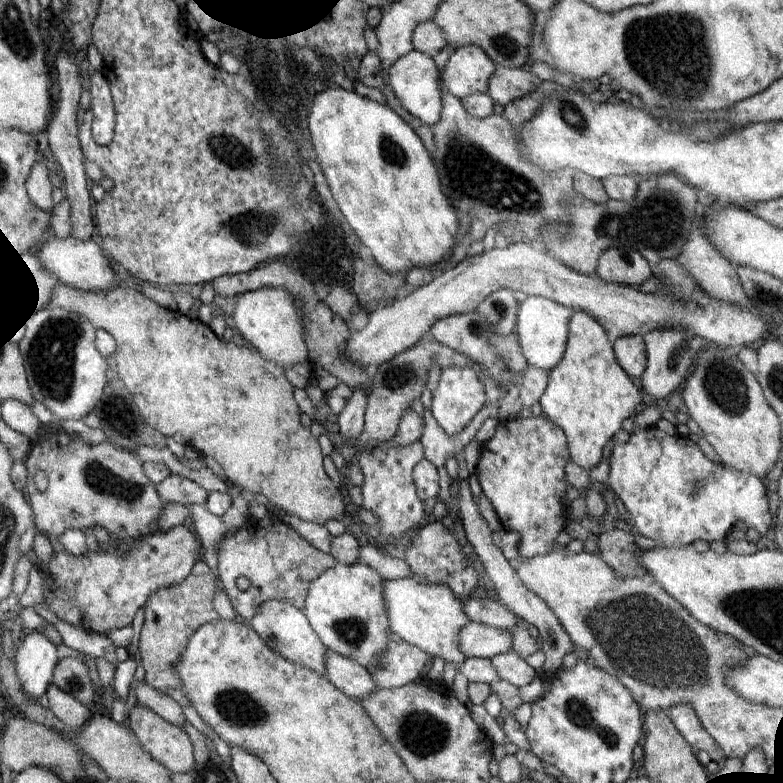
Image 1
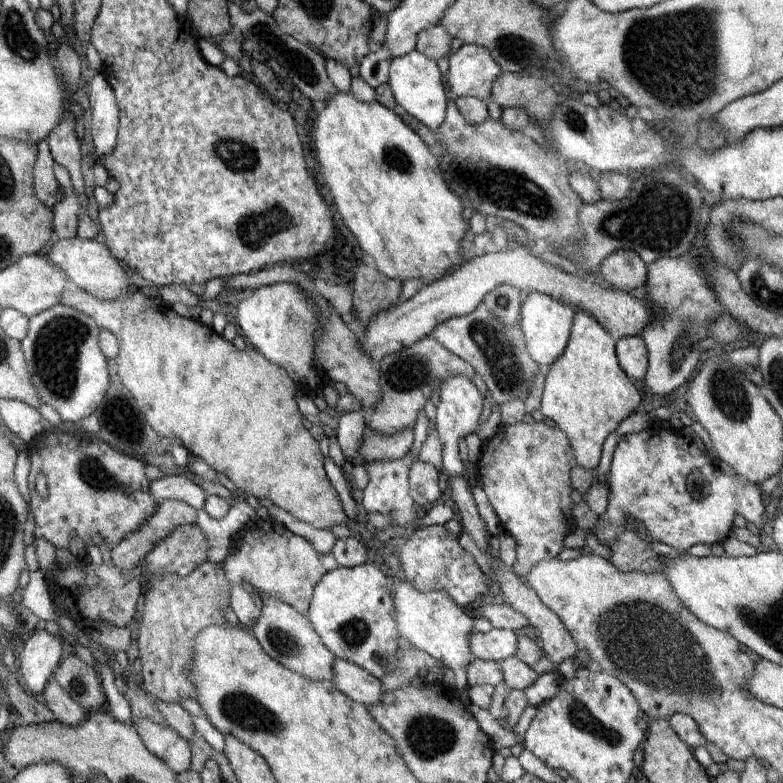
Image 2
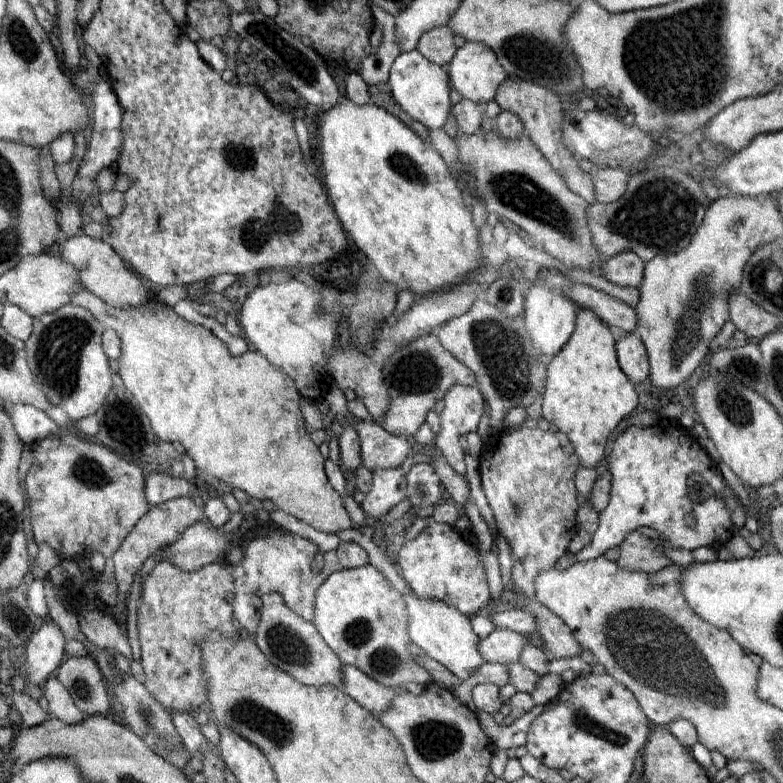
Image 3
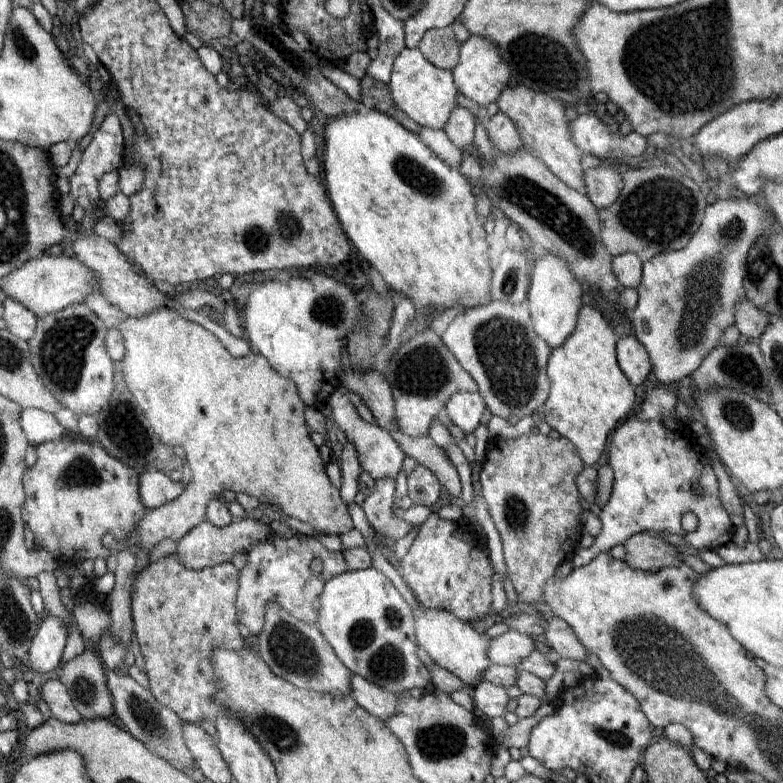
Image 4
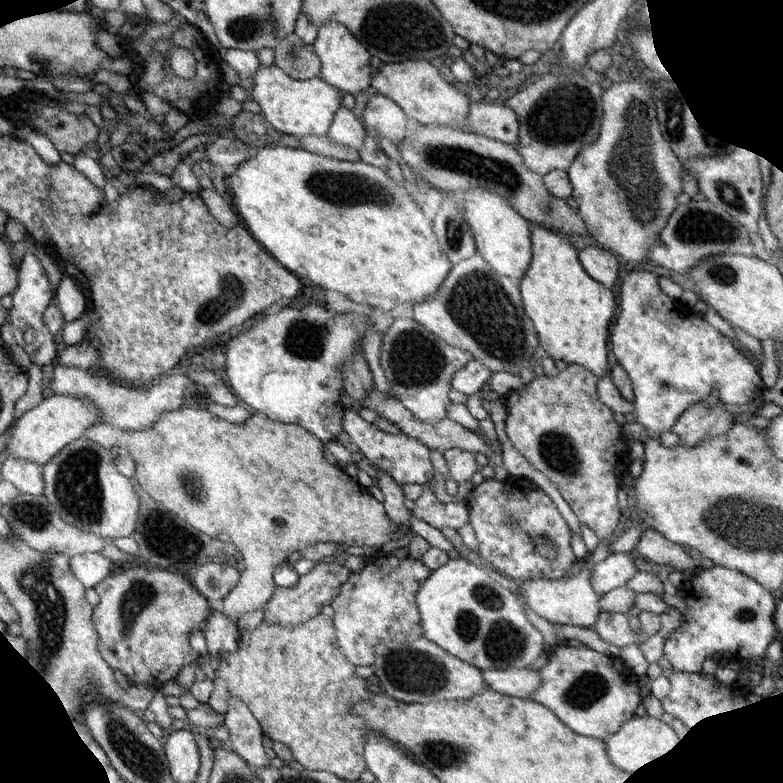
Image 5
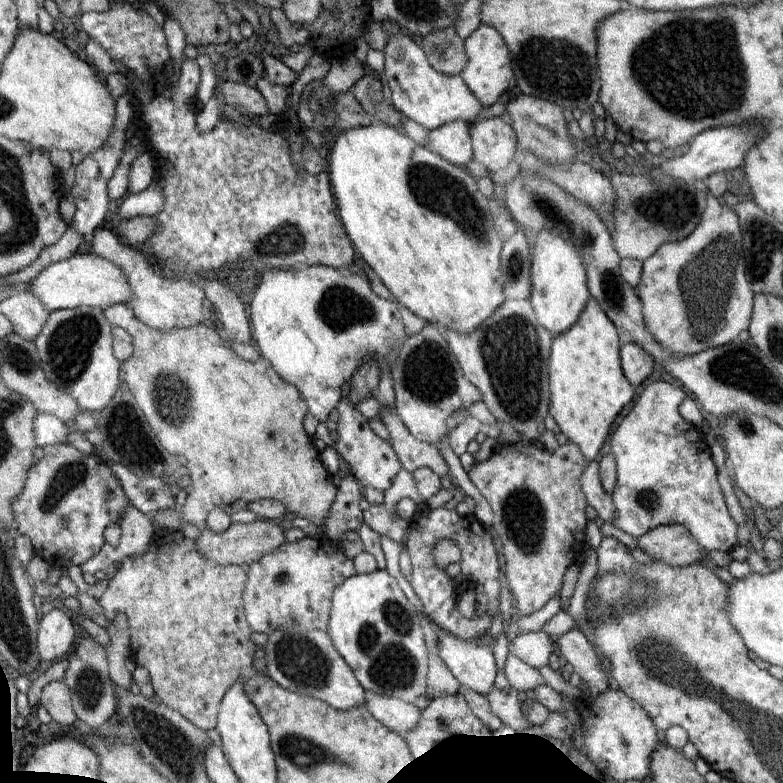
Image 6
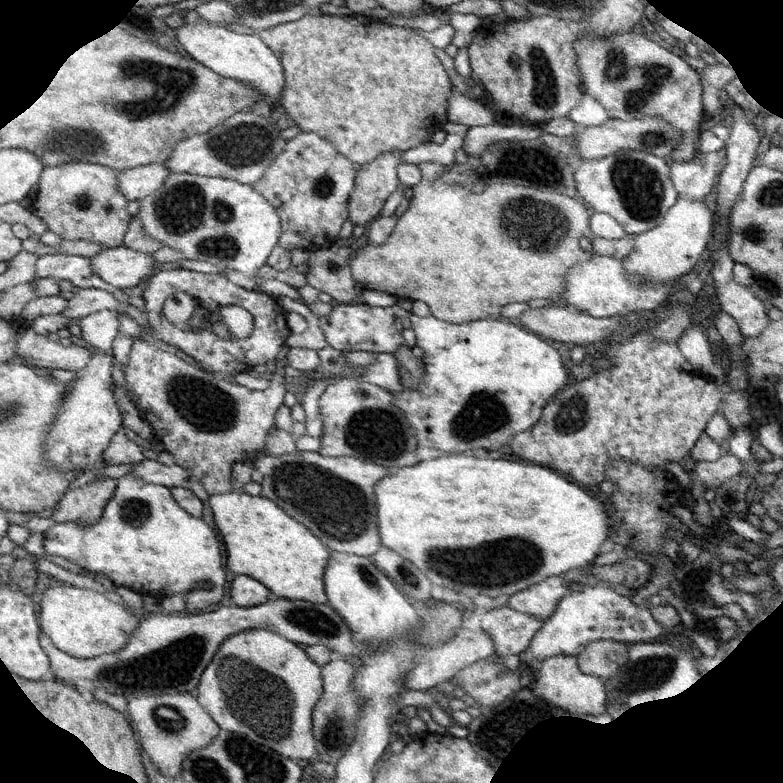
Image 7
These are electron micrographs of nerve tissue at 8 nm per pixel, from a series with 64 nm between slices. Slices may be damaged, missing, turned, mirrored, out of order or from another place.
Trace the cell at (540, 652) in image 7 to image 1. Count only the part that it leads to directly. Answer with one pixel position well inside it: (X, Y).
(415, 79)

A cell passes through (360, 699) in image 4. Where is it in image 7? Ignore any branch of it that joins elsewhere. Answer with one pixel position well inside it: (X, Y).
(134, 184)

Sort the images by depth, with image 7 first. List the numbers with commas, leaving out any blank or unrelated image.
7, 6, 5, 4, 3, 2, 1

